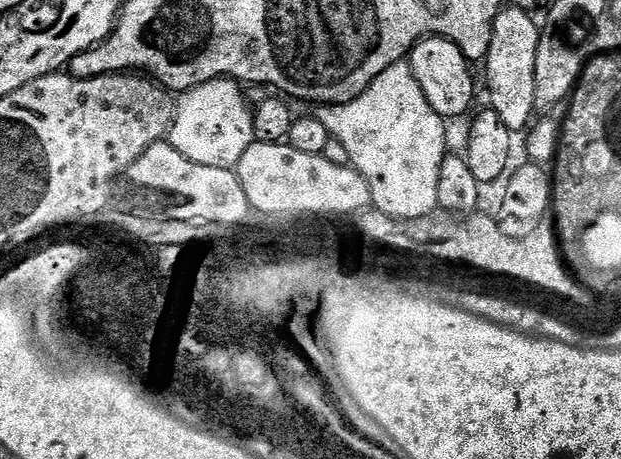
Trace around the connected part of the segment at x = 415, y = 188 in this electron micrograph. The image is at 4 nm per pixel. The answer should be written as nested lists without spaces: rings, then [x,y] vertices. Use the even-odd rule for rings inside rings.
[[[408,60],[387,67],[387,71],[383,71],[383,75],[379,75],[379,79],[375,79],[375,83],[367,87],[367,91],[363,91],[363,95],[342,105],[316,106],[315,115],[319,123],[327,127],[330,138],[343,143],[343,148],[349,156],[349,165],[357,170],[357,174],[371,191],[371,205],[376,212],[392,217],[394,221],[414,221],[438,210],[440,167],[443,166],[447,154],[447,121],[437,114],[431,103],[427,103],[427,95],[423,95],[423,87],[419,87],[419,79],[415,79]]]

